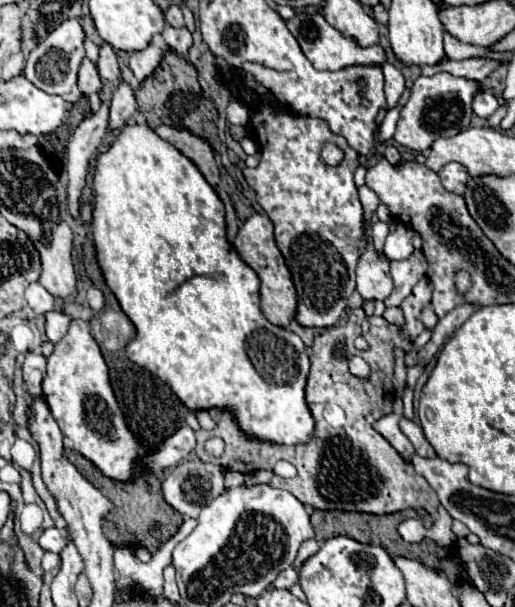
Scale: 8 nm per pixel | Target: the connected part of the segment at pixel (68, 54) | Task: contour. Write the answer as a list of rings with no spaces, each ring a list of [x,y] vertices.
[[[64,20],[56,30],[52,30],[36,46],[36,50],[30,52],[28,62],[26,62],[26,68],[24,68],[24,76],[34,86],[38,86],[40,90],[44,90],[48,94],[64,96],[64,94],[72,92],[74,86],[76,86],[76,80],[78,80],[80,62],[86,58],[84,38],[86,38],[86,32],[84,32],[84,28],[82,28],[82,24],[78,20]]]

